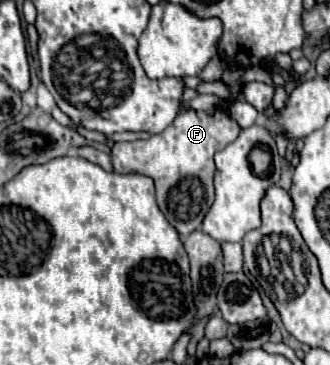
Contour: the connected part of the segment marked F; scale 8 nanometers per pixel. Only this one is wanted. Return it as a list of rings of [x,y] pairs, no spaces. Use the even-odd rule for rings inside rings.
[[[187,109],[177,113],[175,121],[161,133],[151,135],[145,141],[115,143],[111,159],[117,173],[139,173],[155,181],[157,205],[167,217],[167,221],[177,229],[181,237],[193,233],[201,227],[207,211],[215,201],[215,161],[213,155],[233,143],[241,127],[225,111],[205,113]],[[205,193],[205,203],[203,203]]]

